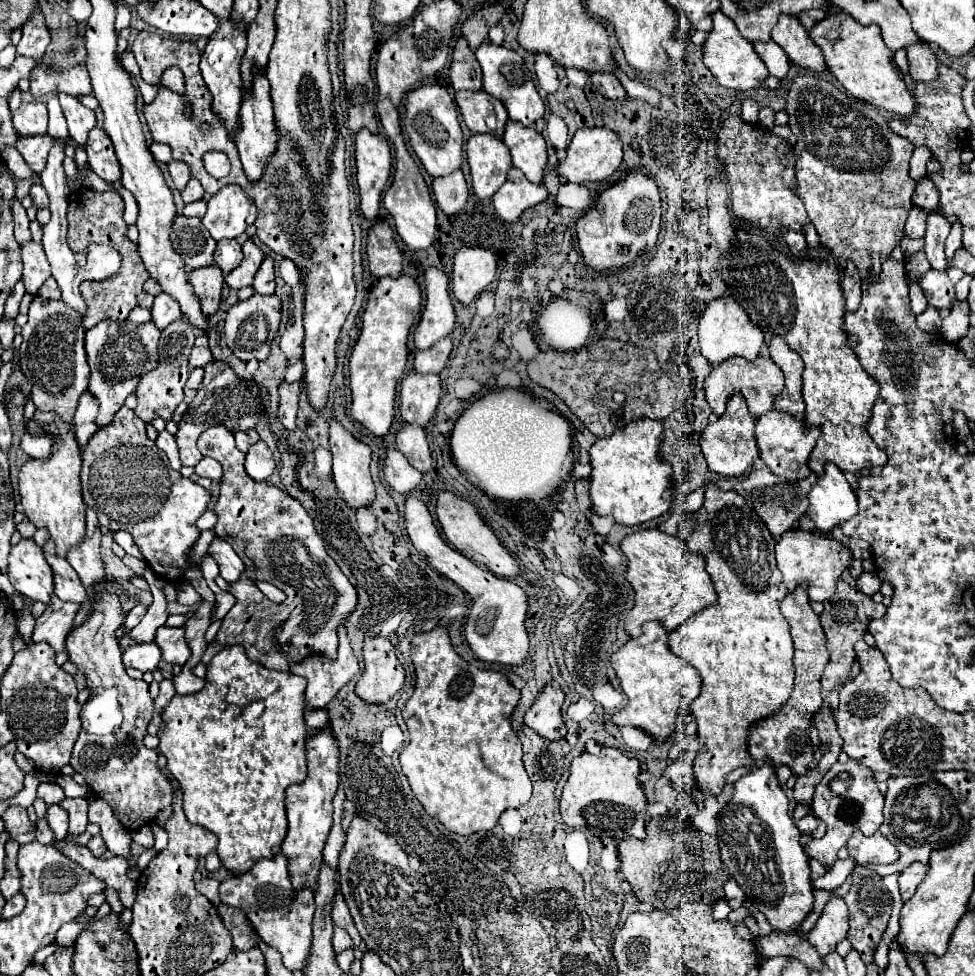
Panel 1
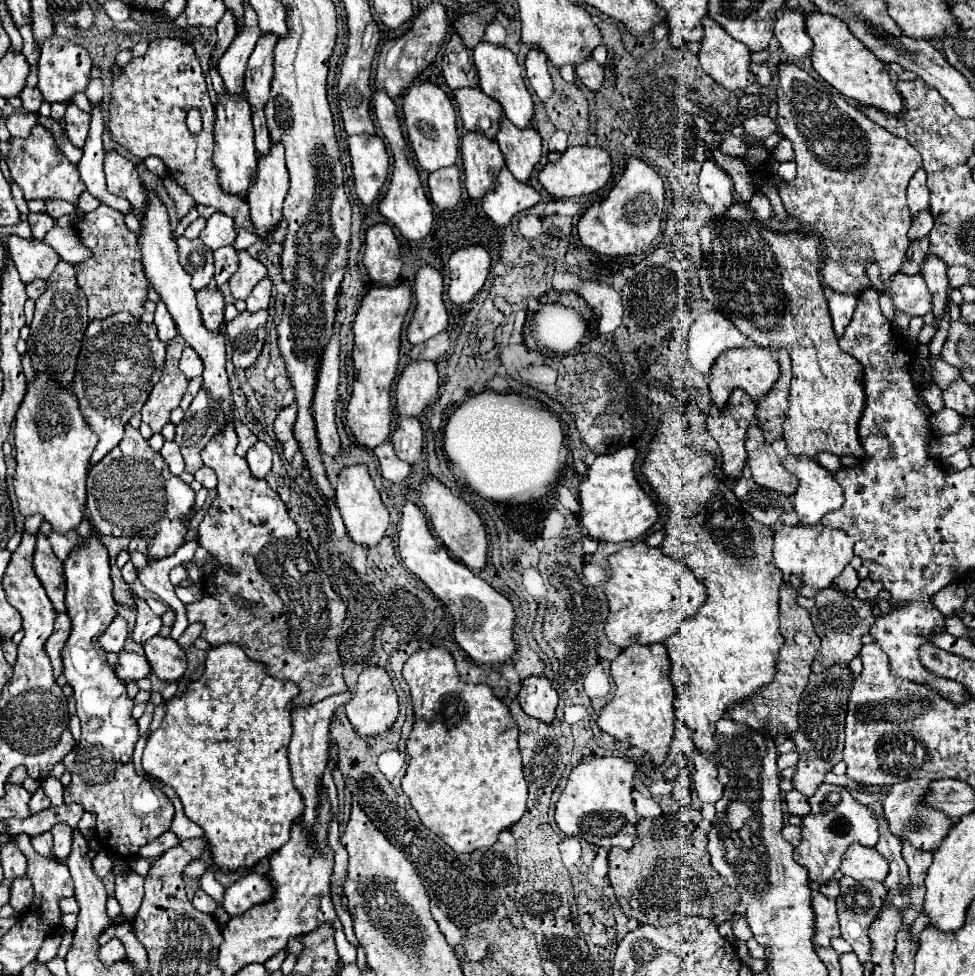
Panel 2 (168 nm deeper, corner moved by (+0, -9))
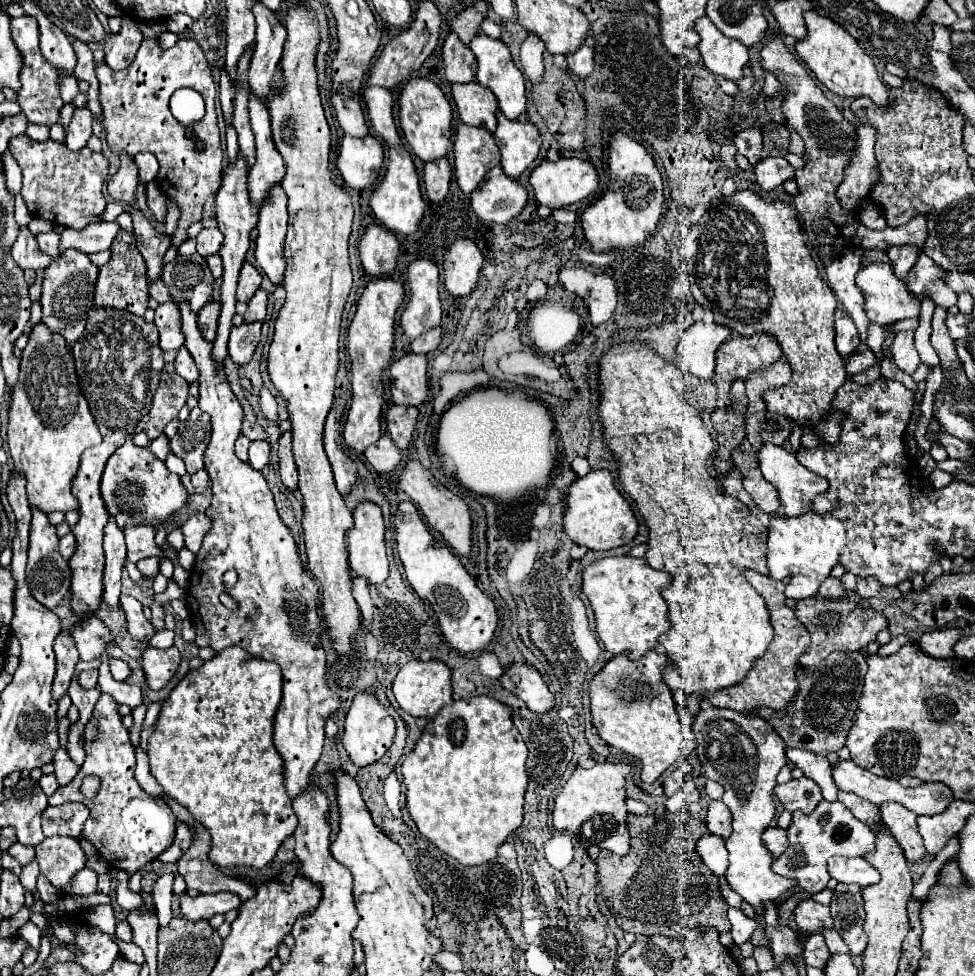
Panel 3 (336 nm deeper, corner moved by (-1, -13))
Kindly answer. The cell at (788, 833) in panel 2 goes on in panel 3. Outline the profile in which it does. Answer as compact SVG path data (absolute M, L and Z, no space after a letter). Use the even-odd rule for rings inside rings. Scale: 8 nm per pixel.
M769 826L763 832L763 842L765 842L765 848L769 852L773 852L773 856L781 856L785 852L785 848L789 846L787 832L783 828L779 828L779 826Z

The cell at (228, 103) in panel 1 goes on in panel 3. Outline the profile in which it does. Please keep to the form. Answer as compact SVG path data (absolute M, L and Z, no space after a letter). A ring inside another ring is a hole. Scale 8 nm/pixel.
M237 156L237 162L233 166L227 168L225 176L223 176L223 184L217 192L217 222L219 222L219 230L225 236L219 256L223 258L223 284L221 284L221 314L219 314L219 328L217 328L217 338L213 342L213 360L217 366L221 366L227 358L227 340L229 340L229 330L231 330L231 318L235 316L235 290L237 290L237 278L239 278L239 270L243 268L245 262L245 254L249 250L249 234L251 230L257 226L257 208L249 204L249 192L247 192L247 164L243 160L243 156Z

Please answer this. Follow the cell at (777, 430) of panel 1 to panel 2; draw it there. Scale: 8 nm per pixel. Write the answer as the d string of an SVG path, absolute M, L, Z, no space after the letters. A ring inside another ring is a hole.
M752 426L748 428L746 452L748 452L748 466L752 470L752 476L760 486L766 486L786 496L796 494L798 488L796 476L792 476L792 472L788 472L780 464L778 454L764 440L764 432L760 428L758 430Z

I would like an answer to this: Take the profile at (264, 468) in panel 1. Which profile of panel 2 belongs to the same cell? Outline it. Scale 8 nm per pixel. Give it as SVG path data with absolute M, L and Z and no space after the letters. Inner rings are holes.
M258 442L256 446L252 446L246 454L246 462L250 466L250 472L254 478L266 478L268 472L272 470L272 450L268 448L268 444Z

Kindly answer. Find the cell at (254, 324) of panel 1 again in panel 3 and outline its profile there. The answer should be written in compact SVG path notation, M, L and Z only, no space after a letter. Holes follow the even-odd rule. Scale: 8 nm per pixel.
M241 324L231 328L231 338L229 338L229 356L235 364L243 366L251 360L261 336L261 324Z

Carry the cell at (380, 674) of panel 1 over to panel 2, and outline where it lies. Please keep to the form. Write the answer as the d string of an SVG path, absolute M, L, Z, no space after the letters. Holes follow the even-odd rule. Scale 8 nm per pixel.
M370 664L360 672L356 692L354 692L352 700L346 704L344 712L358 734L372 736L372 734L380 734L380 732L388 730L394 724L394 720L398 716L398 708L400 708L400 702L398 702L396 690L392 686L392 678L388 676L388 672L382 666Z

